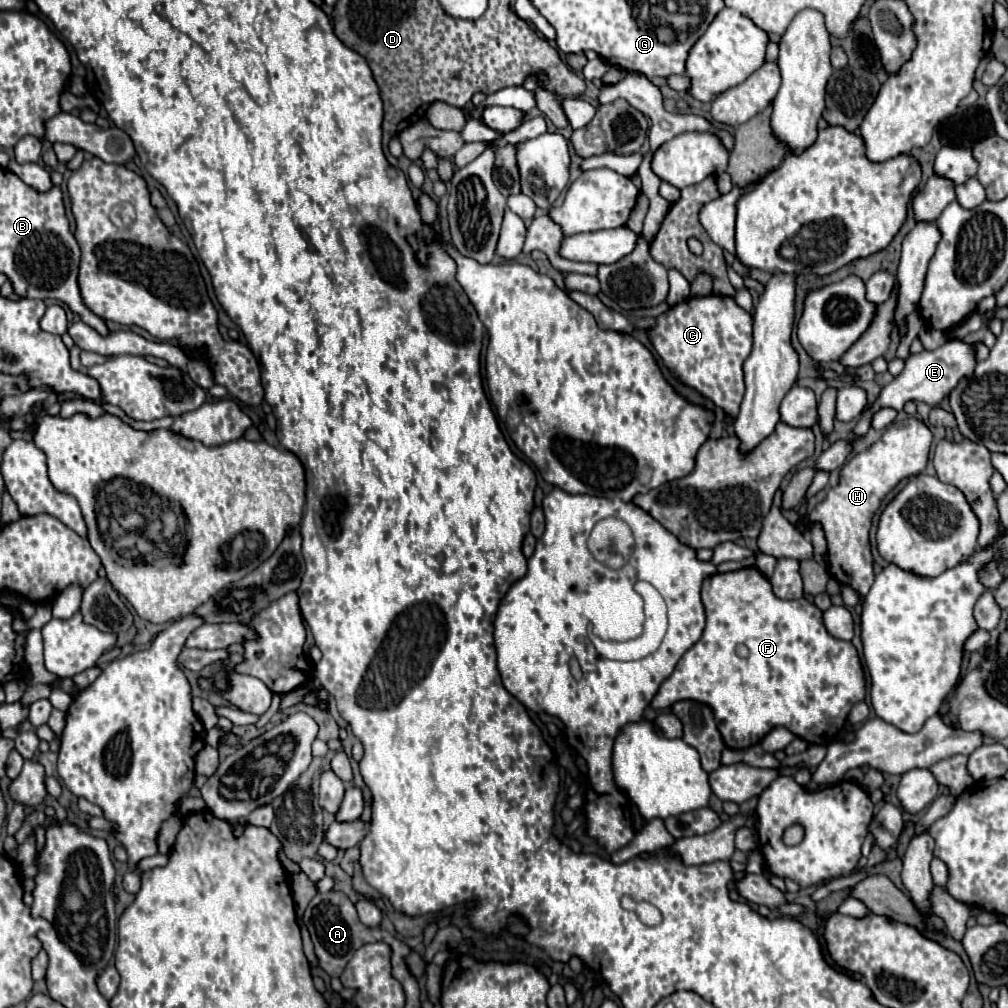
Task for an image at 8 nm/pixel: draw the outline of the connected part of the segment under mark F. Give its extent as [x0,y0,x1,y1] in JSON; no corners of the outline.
[651,566,865,748]

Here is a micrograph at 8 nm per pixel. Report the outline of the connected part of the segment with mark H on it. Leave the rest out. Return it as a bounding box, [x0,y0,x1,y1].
[809,418,931,600]

